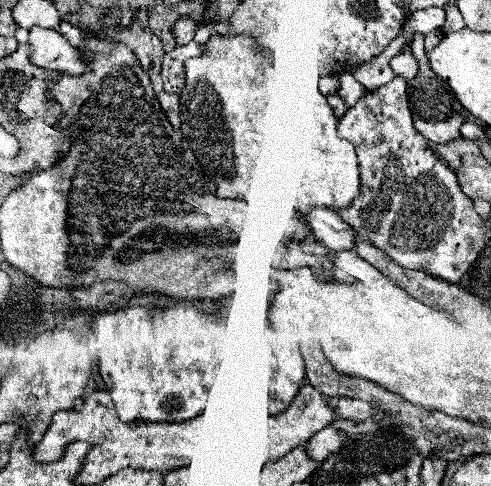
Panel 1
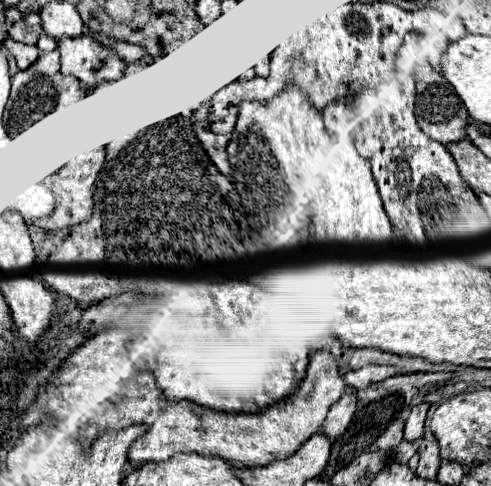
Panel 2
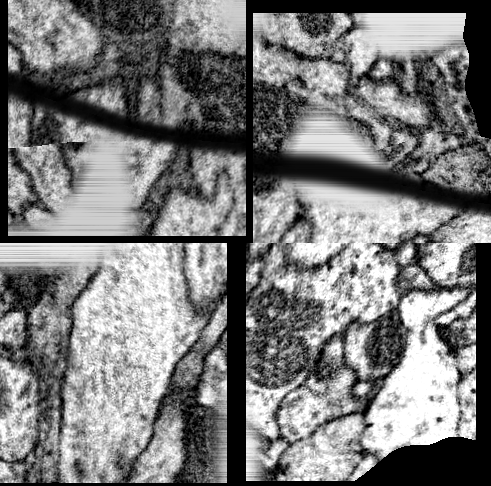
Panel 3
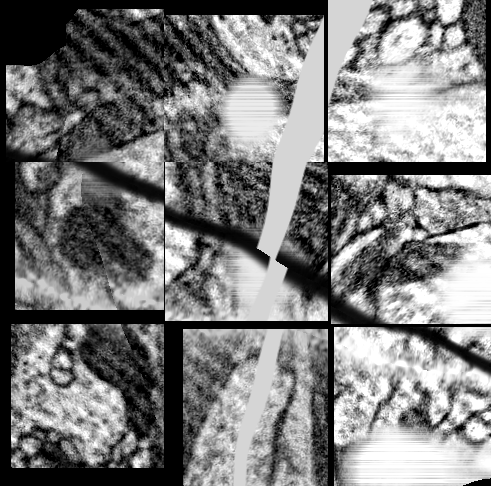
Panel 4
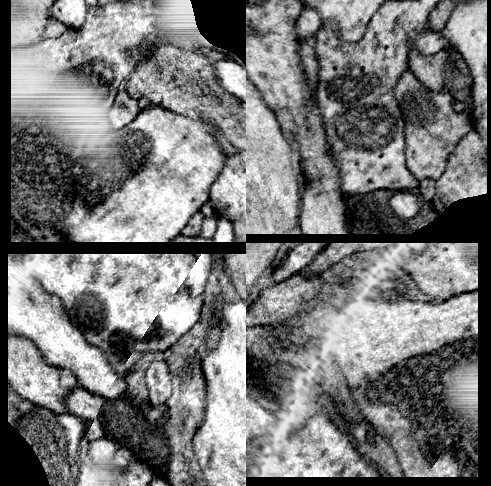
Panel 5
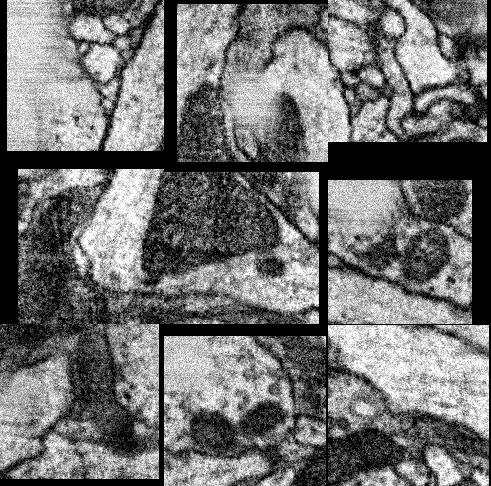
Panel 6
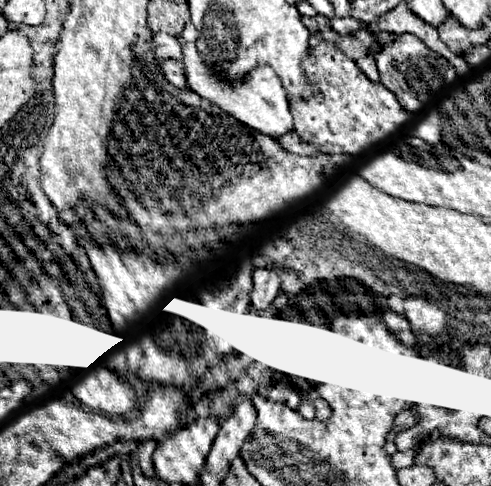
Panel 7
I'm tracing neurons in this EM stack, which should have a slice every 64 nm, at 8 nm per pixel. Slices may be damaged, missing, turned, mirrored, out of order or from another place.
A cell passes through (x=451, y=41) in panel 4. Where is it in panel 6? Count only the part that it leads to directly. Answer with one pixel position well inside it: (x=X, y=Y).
(x=116, y=23)

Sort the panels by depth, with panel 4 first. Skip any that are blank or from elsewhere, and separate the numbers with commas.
4, 7, 6, 5, 3, 1, 2

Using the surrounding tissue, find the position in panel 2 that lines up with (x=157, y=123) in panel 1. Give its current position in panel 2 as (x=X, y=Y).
(x=200, y=159)

